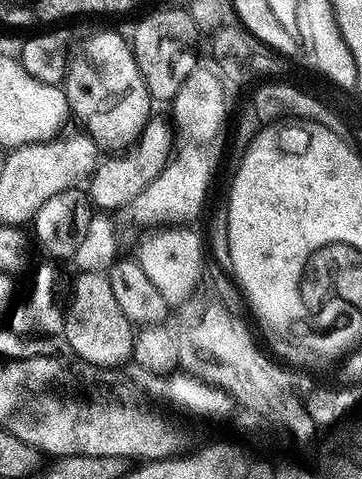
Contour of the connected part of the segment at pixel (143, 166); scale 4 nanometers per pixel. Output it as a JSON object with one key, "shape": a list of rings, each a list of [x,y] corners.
{"shape":[[[158,118],[148,120],[145,130],[130,148],[120,151],[118,154],[108,155],[111,157],[107,161],[104,159],[90,173],[92,176],[89,199],[96,209],[123,208],[126,204],[128,207],[147,189],[149,182],[153,182],[153,178],[157,178],[157,174],[161,174],[161,170],[171,159],[173,151],[173,128],[166,119],[163,120],[158,120]]]}

